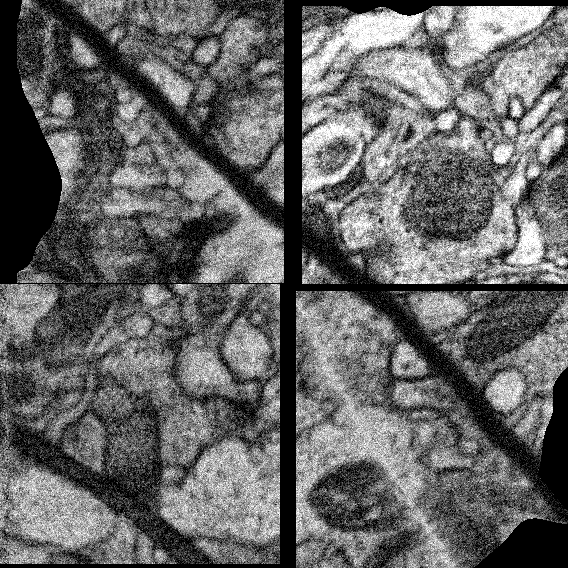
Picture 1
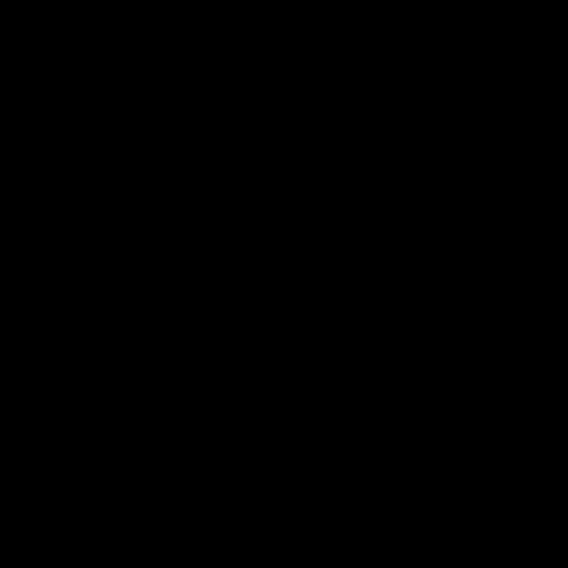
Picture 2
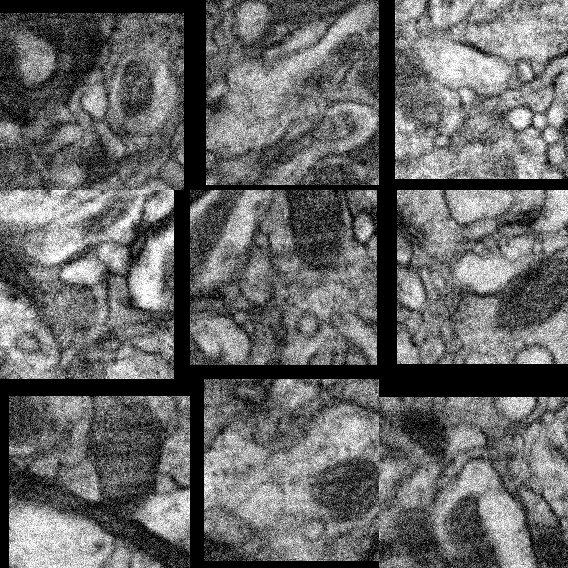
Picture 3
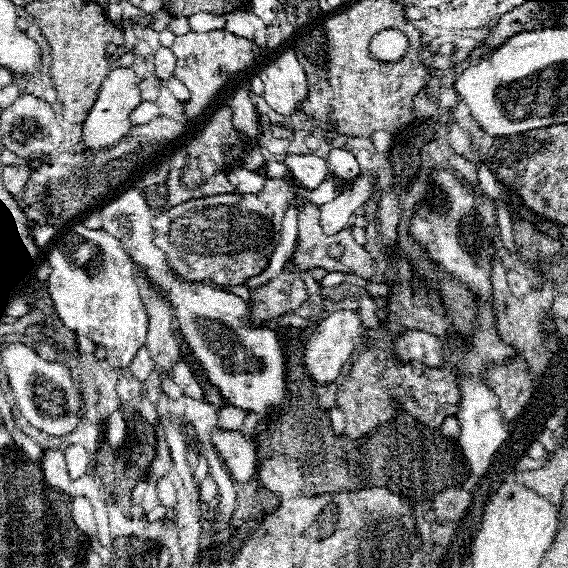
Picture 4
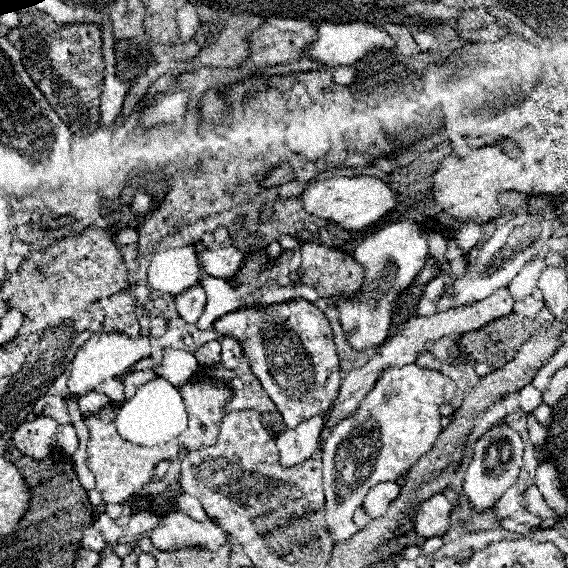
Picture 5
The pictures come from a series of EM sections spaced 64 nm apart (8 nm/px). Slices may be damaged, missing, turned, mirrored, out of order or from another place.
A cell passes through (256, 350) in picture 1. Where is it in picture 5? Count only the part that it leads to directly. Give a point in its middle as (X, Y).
(354, 203)

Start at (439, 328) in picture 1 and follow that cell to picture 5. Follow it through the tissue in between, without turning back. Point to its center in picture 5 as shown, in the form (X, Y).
(101, 363)

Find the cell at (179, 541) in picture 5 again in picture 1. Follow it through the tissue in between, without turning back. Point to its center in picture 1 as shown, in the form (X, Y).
(418, 71)

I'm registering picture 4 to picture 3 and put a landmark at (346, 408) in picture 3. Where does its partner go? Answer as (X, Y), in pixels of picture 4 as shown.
(406, 235)

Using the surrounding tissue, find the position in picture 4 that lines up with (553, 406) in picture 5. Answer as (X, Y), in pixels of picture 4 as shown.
(62, 486)

